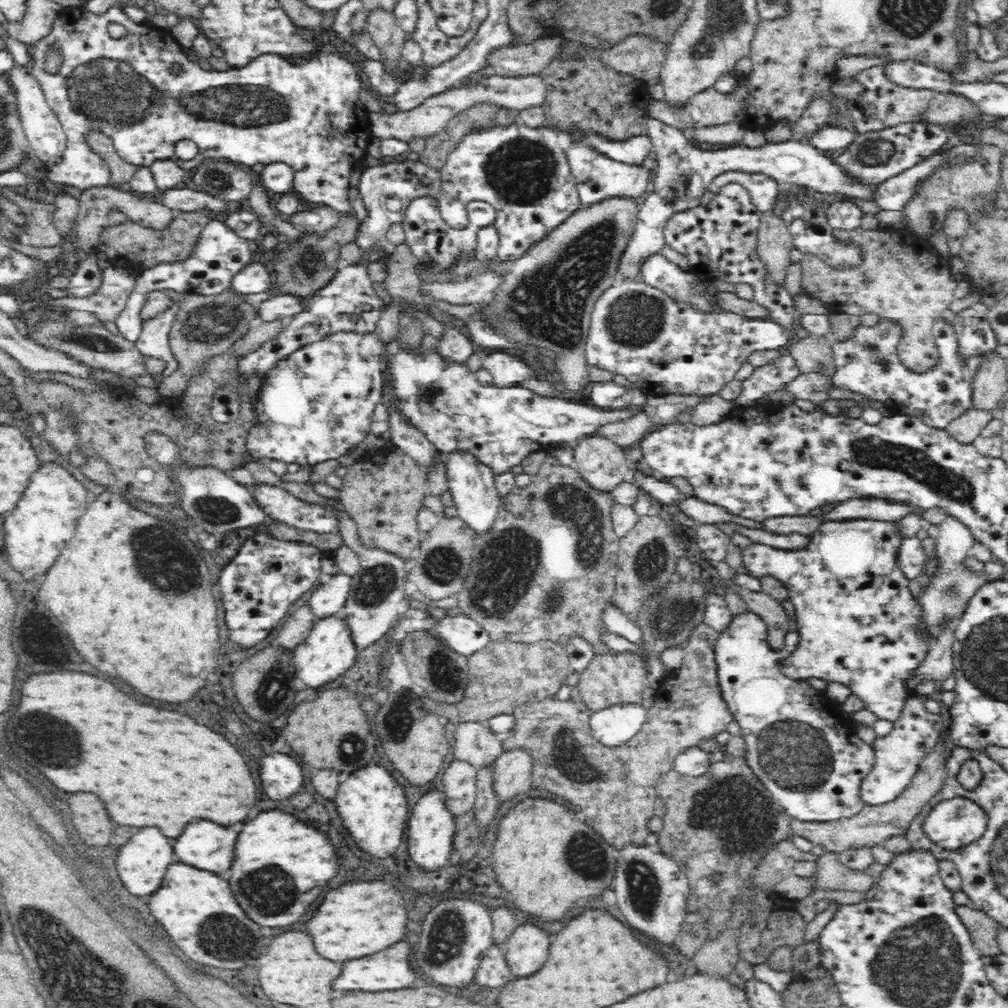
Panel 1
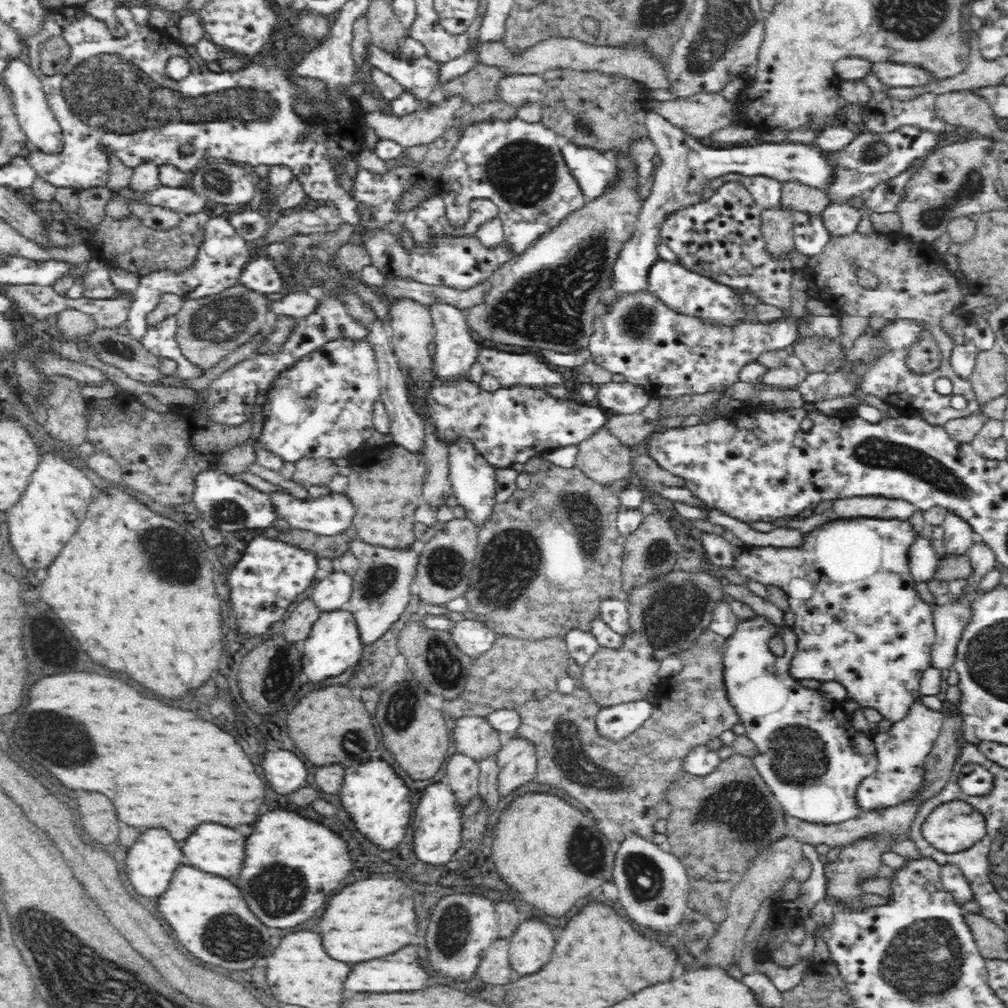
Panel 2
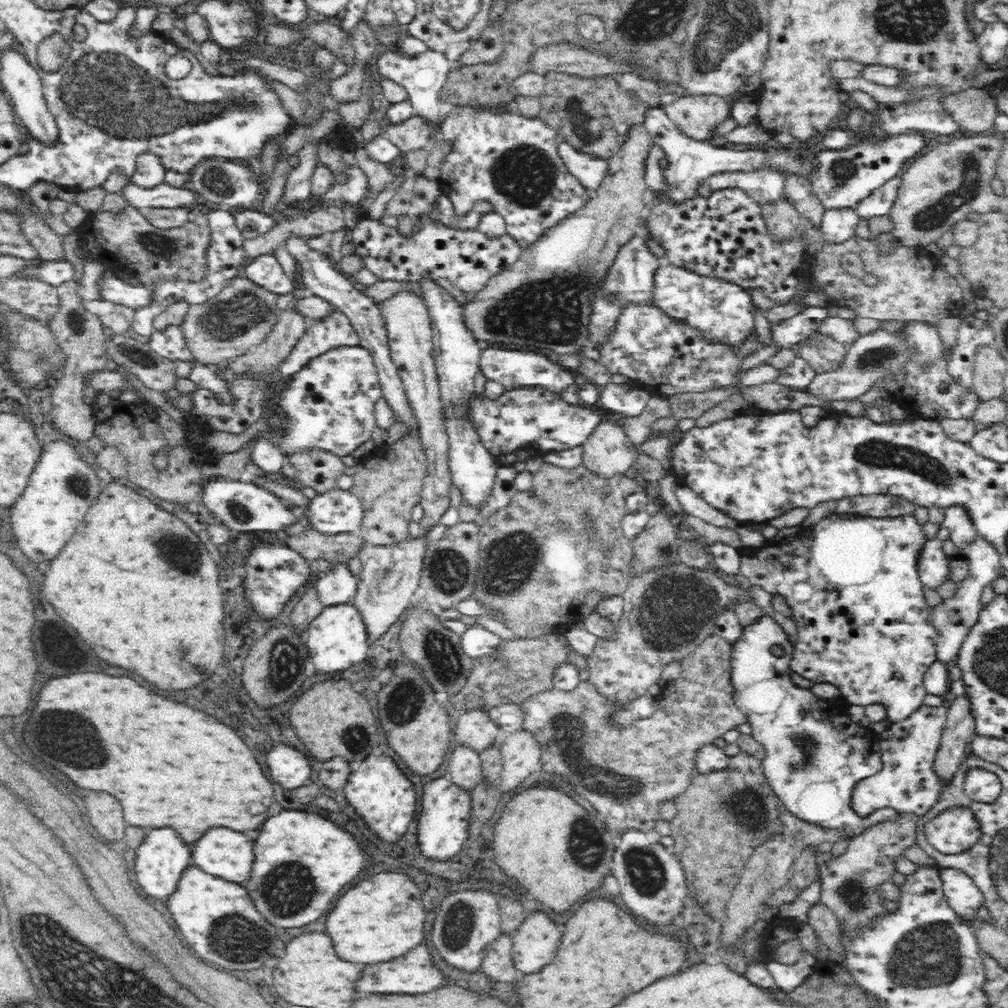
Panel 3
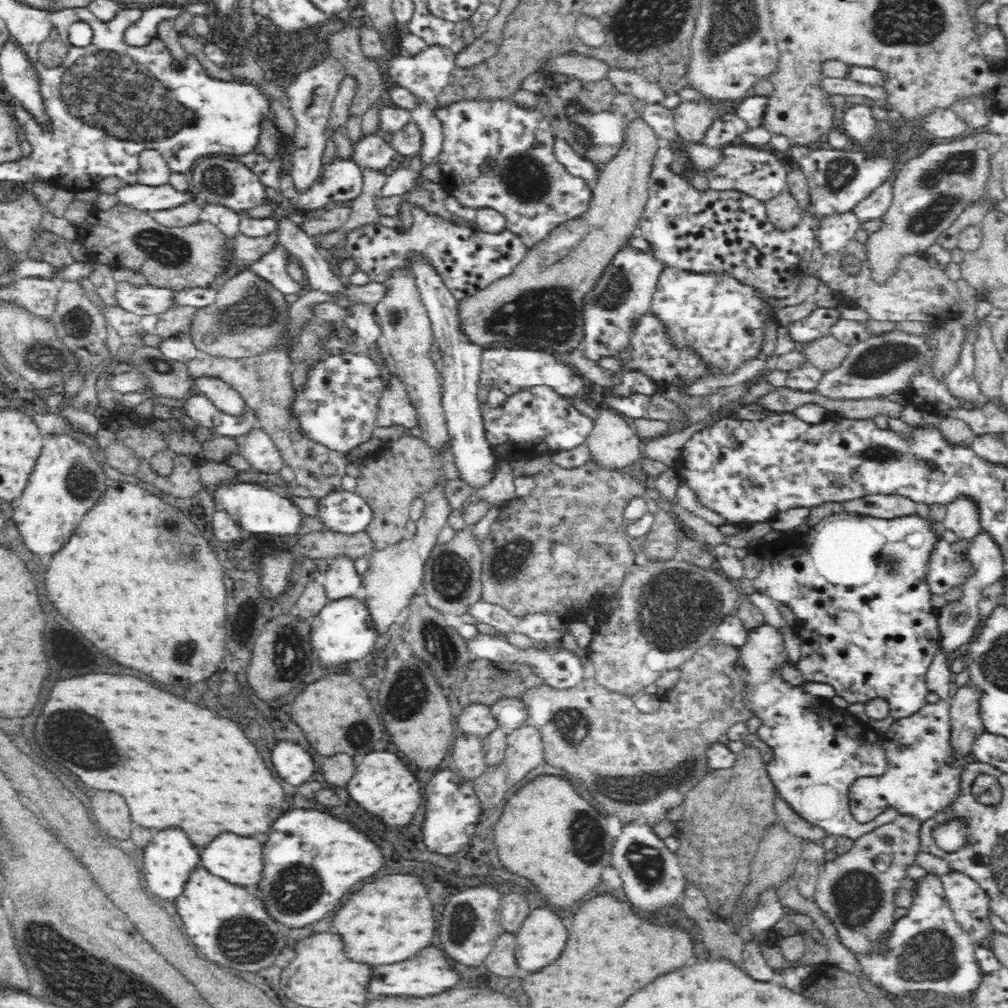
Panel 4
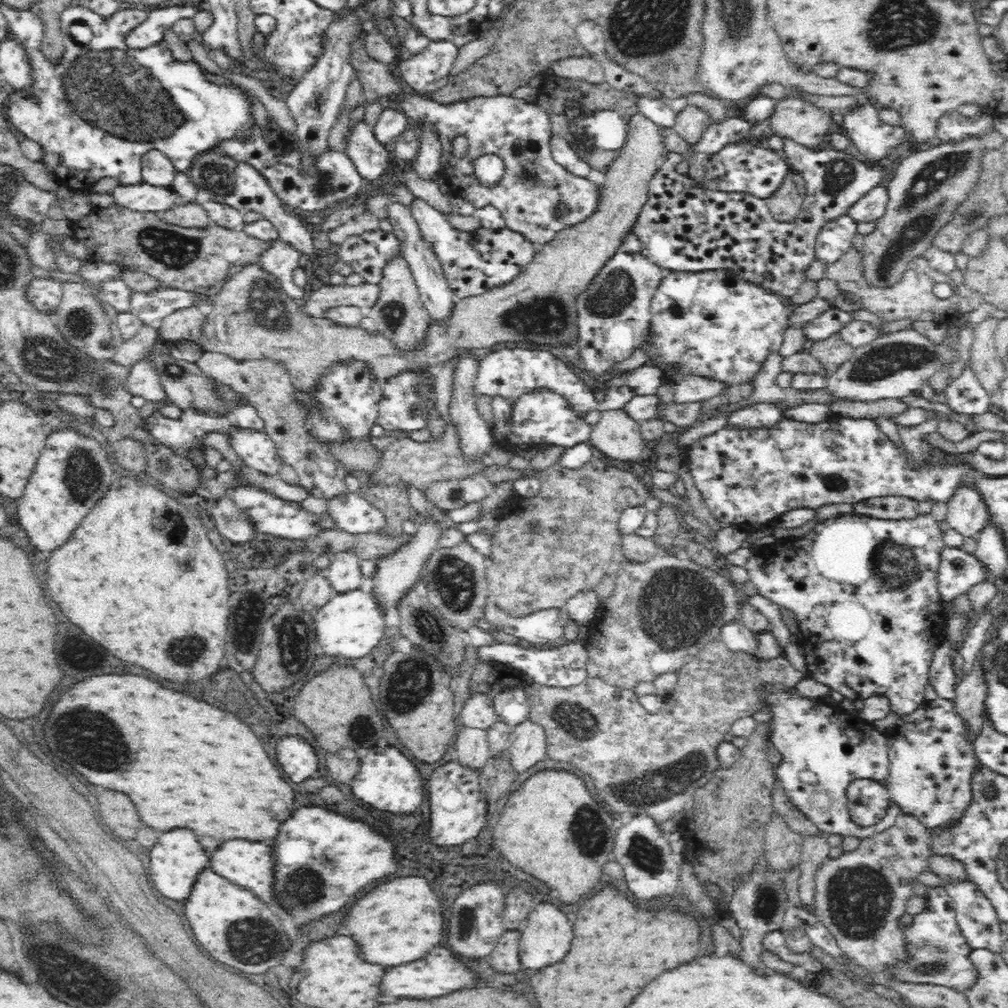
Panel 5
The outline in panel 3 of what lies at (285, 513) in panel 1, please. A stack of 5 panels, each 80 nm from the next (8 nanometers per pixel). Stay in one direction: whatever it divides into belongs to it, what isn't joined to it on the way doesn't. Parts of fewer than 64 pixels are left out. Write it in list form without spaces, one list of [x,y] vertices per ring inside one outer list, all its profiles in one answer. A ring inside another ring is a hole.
[[[332,489],[316,495],[306,507],[292,506],[306,516],[314,531],[323,534],[357,534],[365,518],[365,509],[356,493]]]

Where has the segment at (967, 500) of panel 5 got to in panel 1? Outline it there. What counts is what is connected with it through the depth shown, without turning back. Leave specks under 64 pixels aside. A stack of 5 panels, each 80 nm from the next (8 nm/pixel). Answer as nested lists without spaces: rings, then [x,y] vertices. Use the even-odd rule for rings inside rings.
[[[948,515],[939,526],[939,534],[936,539],[936,559],[940,559],[939,574],[933,577],[930,586],[925,588],[922,594],[918,594],[918,600],[924,607],[924,617],[928,624],[928,631],[933,638],[939,631],[939,624],[948,617],[960,618],[964,614],[969,600],[978,590],[988,583],[988,578],[983,572],[968,572],[963,566],[963,560],[969,556],[969,552],[976,544],[972,532],[954,516]]]

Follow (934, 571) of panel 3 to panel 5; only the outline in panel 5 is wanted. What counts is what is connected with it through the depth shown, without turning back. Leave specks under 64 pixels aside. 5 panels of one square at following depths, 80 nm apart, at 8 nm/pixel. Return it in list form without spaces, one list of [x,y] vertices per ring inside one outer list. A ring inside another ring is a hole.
[[[947,548],[943,551],[943,562],[939,568],[939,591],[945,602],[962,596],[972,586],[991,580],[991,573],[984,562],[974,553]]]

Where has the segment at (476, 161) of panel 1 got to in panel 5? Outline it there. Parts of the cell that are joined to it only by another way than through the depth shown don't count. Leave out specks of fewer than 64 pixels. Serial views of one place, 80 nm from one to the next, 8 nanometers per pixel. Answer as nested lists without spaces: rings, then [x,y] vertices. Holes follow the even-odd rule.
[[[409,91],[402,95],[400,101],[403,113],[412,127],[429,126],[437,141],[441,144],[441,170],[449,179],[452,197],[462,197],[470,201],[475,208],[484,208],[492,204],[500,209],[504,217],[505,226],[514,232],[523,234],[526,239],[538,245],[551,243],[559,232],[575,227],[594,215],[600,208],[600,194],[603,192],[600,184],[582,176],[571,174],[564,167],[554,162],[551,157],[549,138],[551,132],[551,118],[540,104],[528,103],[522,98],[514,96],[478,96],[455,104],[437,104],[426,96]],[[457,136],[465,136],[470,141],[470,152],[464,158],[454,158],[451,155],[451,142]],[[483,154],[496,154],[504,161],[507,174],[495,188],[482,187],[474,177],[474,159]]]

